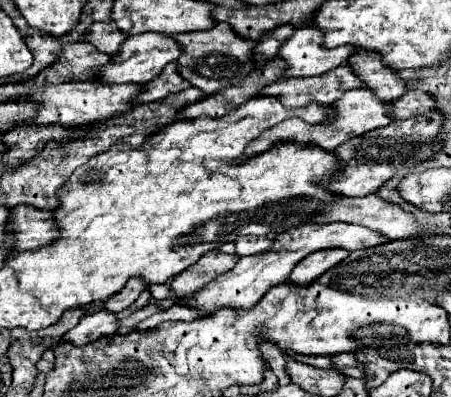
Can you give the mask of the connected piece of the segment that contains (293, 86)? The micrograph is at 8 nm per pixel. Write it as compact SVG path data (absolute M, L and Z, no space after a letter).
M349 64L339 66L331 72L319 76L303 76L303 78L283 78L281 82L273 82L261 90L265 96L279 96L283 106L297 108L305 106L311 100L317 104L333 104L337 102L347 90L361 88L361 78L353 72Z

